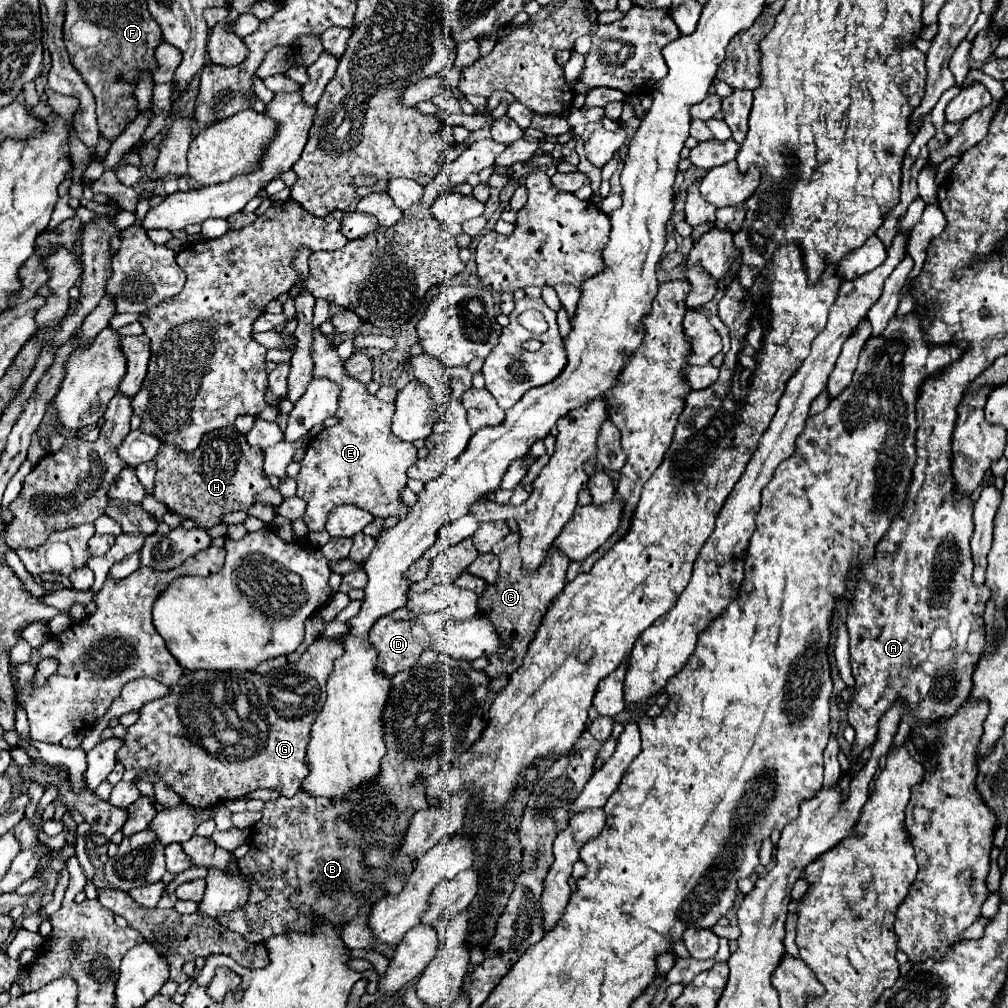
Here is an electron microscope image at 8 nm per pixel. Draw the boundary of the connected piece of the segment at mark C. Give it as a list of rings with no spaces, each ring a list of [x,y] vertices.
[[[510,532],[504,540],[500,540],[492,548],[492,552],[500,560],[498,580],[494,584],[486,584],[484,592],[478,596],[478,614],[488,618],[494,624],[494,630],[498,632],[498,638],[506,648],[502,654],[494,654],[488,658],[488,666],[484,672],[490,680],[498,678],[502,674],[510,676],[522,664],[526,648],[532,642],[532,638],[542,622],[542,616],[546,614],[552,600],[564,590],[564,584],[566,584],[566,568],[570,564],[570,558],[556,548],[550,548],[550,556],[546,558],[542,568],[538,568],[532,574],[522,574],[520,572],[518,540],[520,540],[518,532]]]

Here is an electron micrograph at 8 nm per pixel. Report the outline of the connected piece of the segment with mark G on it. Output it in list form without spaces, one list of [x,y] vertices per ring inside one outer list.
[[[320,636],[300,656],[298,664],[286,664],[286,668],[274,670],[272,674],[278,674],[276,678],[270,674],[256,674],[256,722],[240,716],[242,738],[236,736],[236,742],[232,744],[220,742],[216,738],[216,730],[208,730],[214,726],[214,720],[210,716],[210,710],[214,708],[214,704],[210,702],[210,690],[216,684],[210,680],[210,672],[186,672],[182,680],[174,688],[170,688],[170,696],[148,702],[140,708],[140,718],[128,728],[124,746],[118,750],[116,758],[126,770],[158,774],[158,778],[162,778],[176,794],[180,794],[184,802],[198,806],[216,806],[218,802],[244,796],[258,788],[278,790],[282,796],[290,798],[302,788],[302,780],[308,776],[306,746],[310,742],[310,728],[326,700],[328,674],[332,672],[334,660],[342,656],[342,652],[344,648],[340,638]]]

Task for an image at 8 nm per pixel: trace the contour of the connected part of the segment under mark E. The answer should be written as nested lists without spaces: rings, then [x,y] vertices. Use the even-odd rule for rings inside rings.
[[[318,298],[312,320],[314,344],[310,346],[310,352],[314,356],[312,378],[328,378],[340,386],[336,412],[338,424],[332,428],[324,428],[318,436],[314,436],[308,444],[304,460],[300,462],[296,496],[306,500],[308,504],[304,522],[308,530],[324,530],[328,512],[338,504],[360,506],[374,518],[398,516],[400,520],[404,520],[410,508],[402,502],[400,494],[408,482],[406,470],[416,462],[416,448],[414,444],[400,442],[390,432],[394,404],[380,402],[376,396],[366,392],[366,386],[362,382],[352,380],[344,374],[344,362],[336,354],[334,344],[330,344],[328,338],[320,332],[320,324],[328,320],[328,314],[330,302]]]

